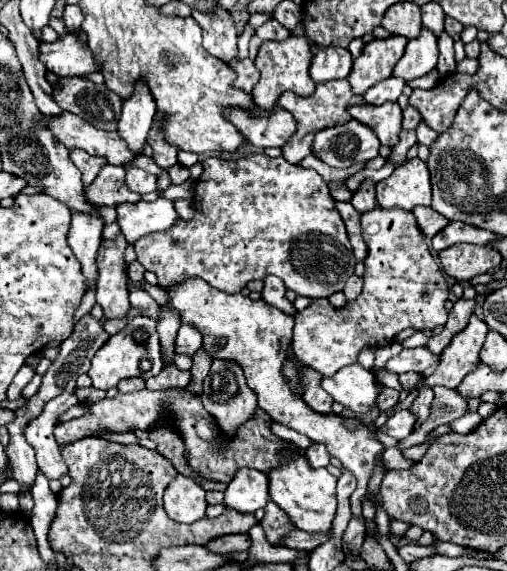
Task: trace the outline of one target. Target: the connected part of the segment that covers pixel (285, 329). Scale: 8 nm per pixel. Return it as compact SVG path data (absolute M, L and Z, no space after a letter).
M191 278L181 284L165 288L171 296L169 306L177 308L181 322L193 324L203 334L203 348L211 358L235 360L245 370L247 384L255 390L259 406L279 424L307 434L313 442L327 446L329 454L339 458L345 468L349 468L357 478L357 490L351 494L353 514L361 514L361 496L367 494L367 482L375 468L375 456L383 452L383 444L373 438L373 428L361 426L355 420L343 420L337 414L323 416L307 408L307 404L297 398L287 380L281 374L281 366L287 358L287 348L293 336L293 316L265 304L263 300L251 300L245 294L227 294L209 286L201 278Z

